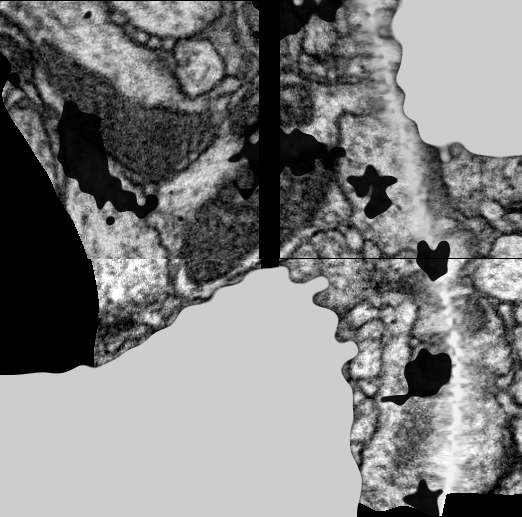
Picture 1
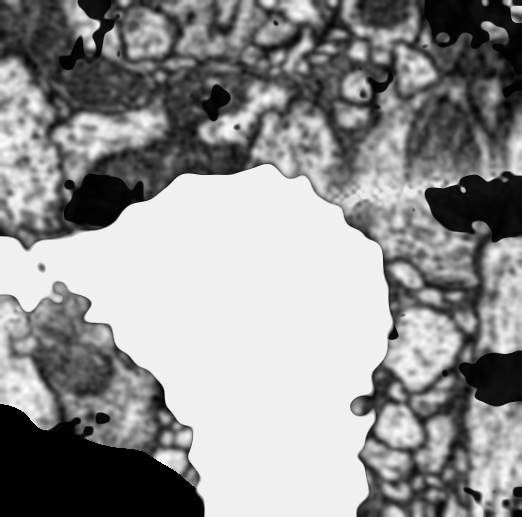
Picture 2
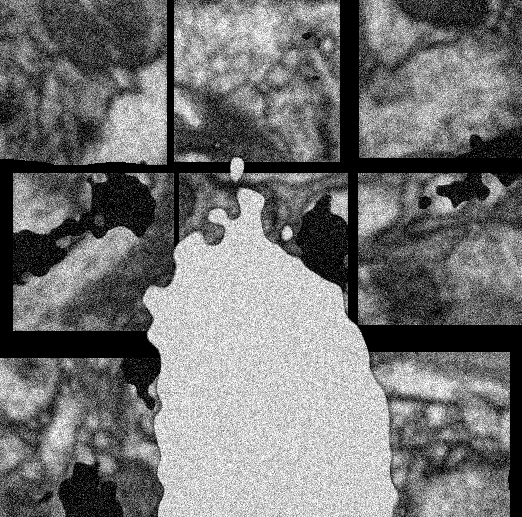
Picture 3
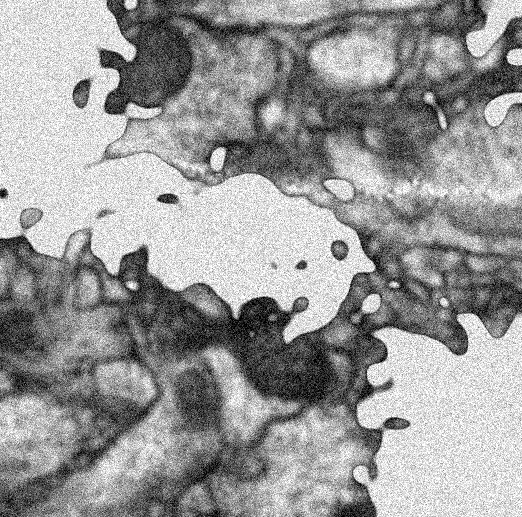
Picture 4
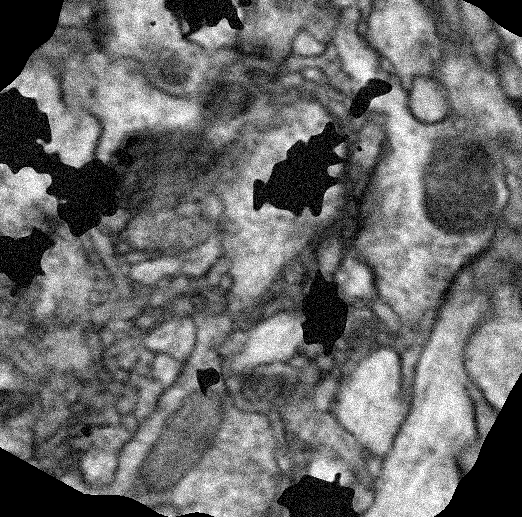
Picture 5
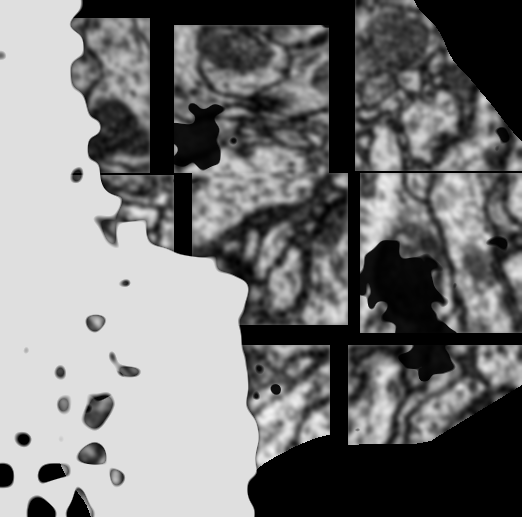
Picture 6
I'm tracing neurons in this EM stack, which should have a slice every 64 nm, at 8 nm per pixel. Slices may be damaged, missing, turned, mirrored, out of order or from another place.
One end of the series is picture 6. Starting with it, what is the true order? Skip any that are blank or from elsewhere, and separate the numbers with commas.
6, 5, 4, 3, 2, 1

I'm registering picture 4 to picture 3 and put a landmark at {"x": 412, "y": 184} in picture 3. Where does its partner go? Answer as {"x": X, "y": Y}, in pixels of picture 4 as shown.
{"x": 407, "y": 42}

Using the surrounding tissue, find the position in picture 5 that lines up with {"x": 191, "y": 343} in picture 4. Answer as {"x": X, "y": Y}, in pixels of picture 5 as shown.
{"x": 210, "y": 95}

